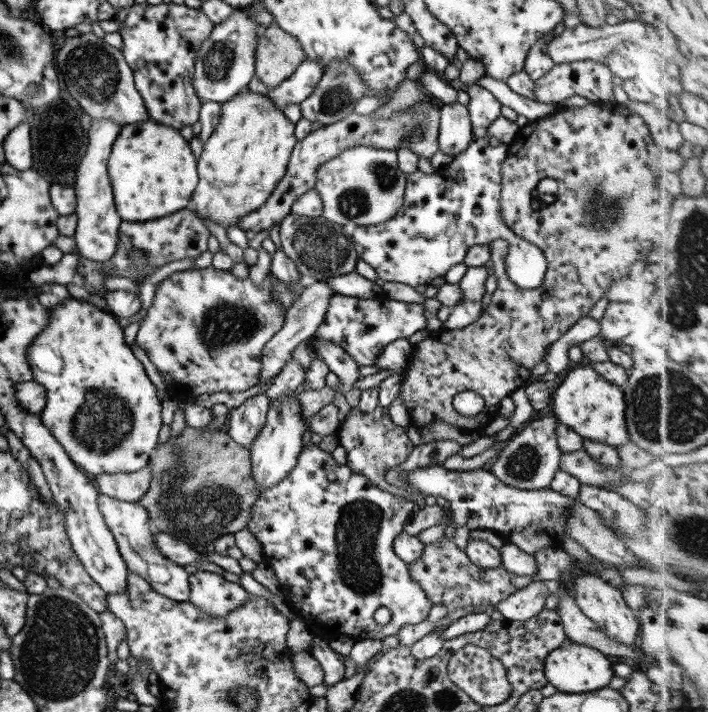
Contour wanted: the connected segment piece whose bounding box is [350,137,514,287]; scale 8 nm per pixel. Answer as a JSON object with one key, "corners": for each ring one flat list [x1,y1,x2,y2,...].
{"corners":[[485,137,470,143,464,152,461,152,458,156,455,156,452,162,446,165,441,171,436,170,435,173,428,175,419,169,416,169,414,173,408,173,408,182,405,187,403,206,400,208,400,211,396,212,396,214,386,222,370,226,357,225,354,229,350,239,354,243,354,248,357,252,358,258,370,264,370,266,372,266,372,268,376,271,378,278,382,278,382,280,388,282,401,282,402,284,408,284,408,286,416,287,418,284,430,283,431,280,438,278,438,276,444,276,451,266,463,262,468,249,472,246,476,246,478,244,488,245,492,241,498,239,510,242,514,236,514,233,510,230,510,228,508,228,508,225,504,223,504,219,500,218,500,198,502,191,501,170,503,163,506,160,508,149,509,145,506,143,502,143,499,146,491,146,489,144,489,138]]}

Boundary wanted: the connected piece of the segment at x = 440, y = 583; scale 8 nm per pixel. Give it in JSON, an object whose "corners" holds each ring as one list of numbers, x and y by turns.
{"corners":[[449,534,433,544,425,544,419,560,408,565,408,569,411,580,426,592,425,596,432,606,442,604,448,611,472,608,468,615,480,613,490,615,497,610,500,602,507,600,517,591,510,574,503,566,491,570,478,567,458,548]]}

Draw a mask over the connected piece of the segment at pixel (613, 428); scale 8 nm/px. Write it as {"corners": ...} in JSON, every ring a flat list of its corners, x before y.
{"corners":[[583,361,566,374,566,378,554,389,551,403,558,422,571,428,583,439,606,443,614,448,630,441,622,387,606,380,590,362]]}

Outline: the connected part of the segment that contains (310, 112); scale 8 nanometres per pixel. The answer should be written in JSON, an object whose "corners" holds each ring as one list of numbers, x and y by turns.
{"corners":[[332,62,326,66,317,88,299,105,301,118,305,118,312,124,314,122,319,122,320,125,335,124,352,115,356,103,366,96,366,93,367,89,360,81,359,75,351,67]]}

